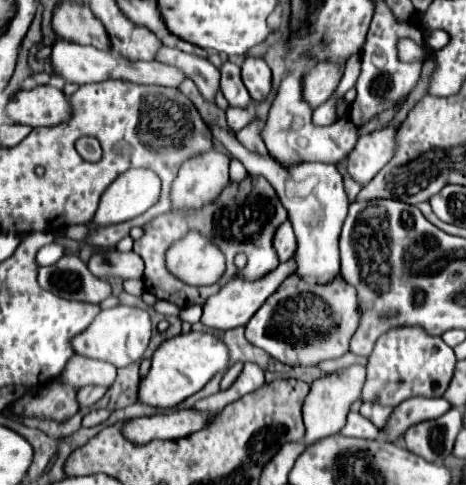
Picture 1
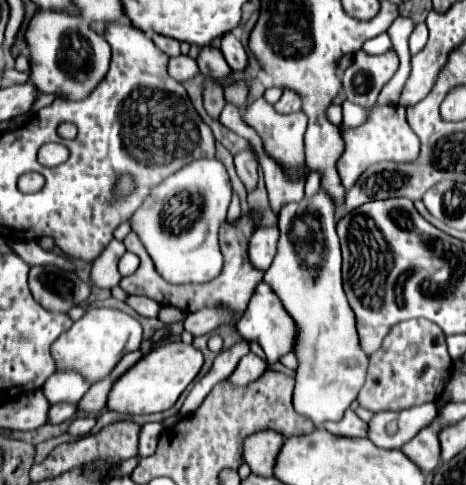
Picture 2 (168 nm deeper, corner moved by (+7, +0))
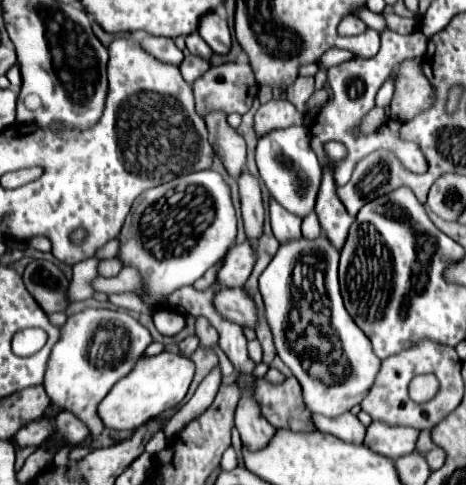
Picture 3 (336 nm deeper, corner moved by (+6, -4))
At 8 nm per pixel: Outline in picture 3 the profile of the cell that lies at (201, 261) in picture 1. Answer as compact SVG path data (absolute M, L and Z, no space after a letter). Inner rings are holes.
M205 169L149 189L137 199L127 225L121 229L119 257L123 265L133 265L141 271L147 283L141 297L157 307L157 297L165 297L165 293L183 285L193 285L203 277L235 243L235 233L237 219L231 189L217 171Z

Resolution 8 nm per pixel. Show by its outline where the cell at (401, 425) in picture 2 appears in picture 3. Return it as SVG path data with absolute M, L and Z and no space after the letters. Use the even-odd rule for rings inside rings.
M373 421L367 427L365 445L375 453L381 453L389 459L397 459L415 449L417 437L419 437L419 429L415 427L387 425L383 421Z

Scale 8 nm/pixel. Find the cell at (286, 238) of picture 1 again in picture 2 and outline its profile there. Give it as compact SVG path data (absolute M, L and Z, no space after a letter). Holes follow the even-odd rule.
M264 227L256 229L248 241L248 259L256 269L268 269L268 265L274 259L278 243L278 229L276 227Z

